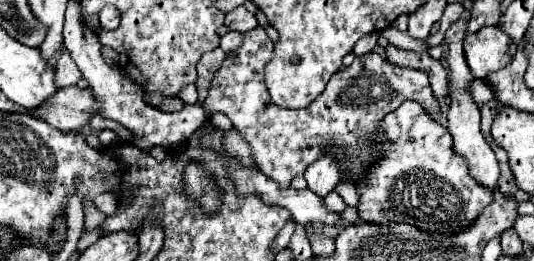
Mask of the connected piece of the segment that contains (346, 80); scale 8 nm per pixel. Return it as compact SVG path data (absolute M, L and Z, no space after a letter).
M255 27L245 33L243 43L233 53L235 55L227 55L211 81L209 95L203 103L205 113L227 115L239 135L251 145L255 165L281 187L289 187L295 175L303 175L305 167L321 157L319 145L323 141L333 141L341 147L335 157L343 179L347 177L349 181L355 181L365 167L379 157L373 141L377 137L379 121L397 109L401 101L413 99L427 111L439 113L439 103L425 73L391 65L375 51L357 57L349 67L333 73L325 91L305 109L281 109L271 103L263 83L263 69L271 59L273 41L267 37L263 27Z

